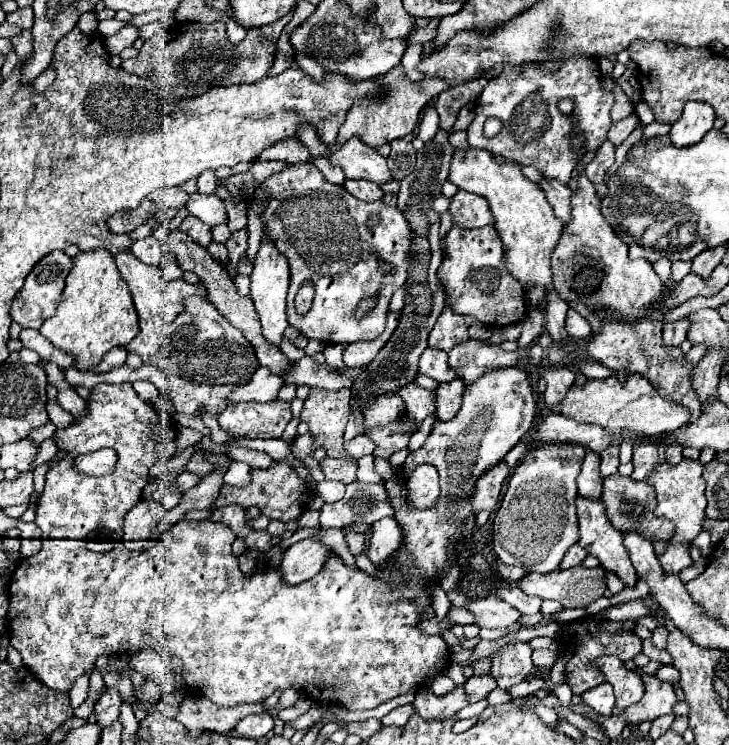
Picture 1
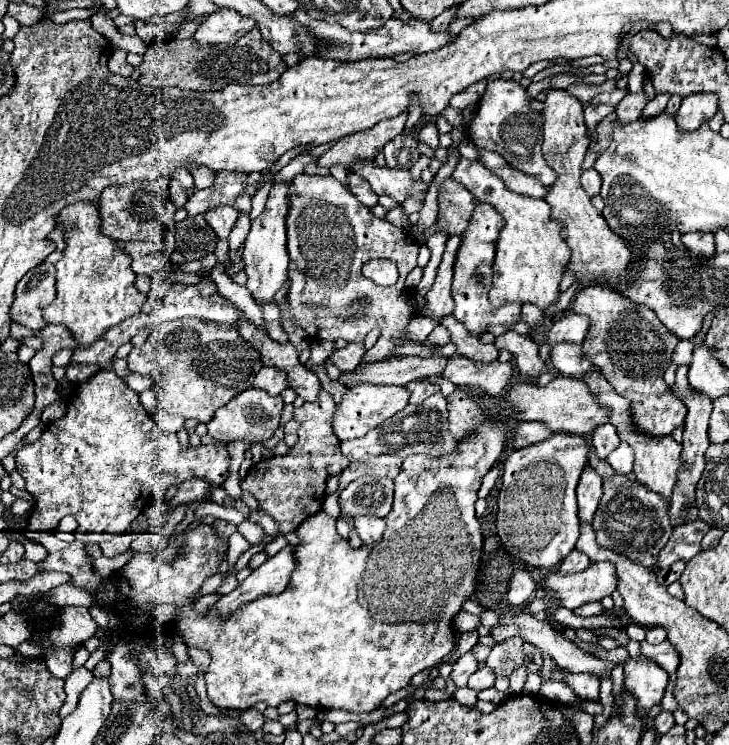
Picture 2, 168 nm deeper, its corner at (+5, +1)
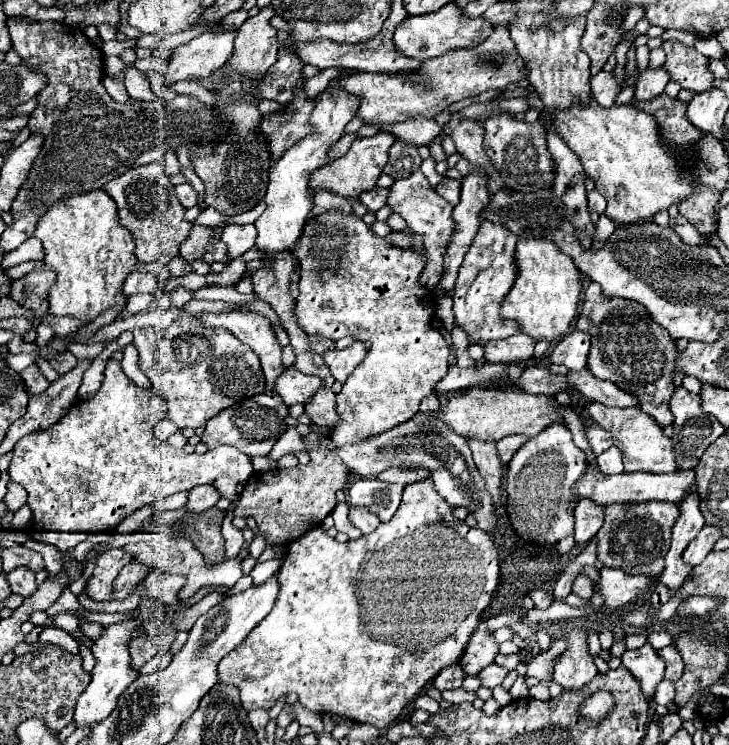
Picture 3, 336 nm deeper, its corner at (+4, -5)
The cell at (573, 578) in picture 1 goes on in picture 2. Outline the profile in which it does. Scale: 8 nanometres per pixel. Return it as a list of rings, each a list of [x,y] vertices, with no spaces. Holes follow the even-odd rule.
[[[593,562],[579,574],[551,574],[545,582],[547,592],[557,596],[557,602],[569,610],[581,604],[611,596],[617,588],[617,572],[611,562]]]

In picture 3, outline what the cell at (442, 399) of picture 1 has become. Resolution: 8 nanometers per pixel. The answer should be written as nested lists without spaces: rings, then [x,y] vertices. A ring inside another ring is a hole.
[[[468,438],[468,448],[472,450],[474,464],[482,478],[486,480],[486,486],[492,494],[494,506],[500,506],[500,478],[502,478],[502,462],[498,458],[496,442],[494,440],[478,440]]]

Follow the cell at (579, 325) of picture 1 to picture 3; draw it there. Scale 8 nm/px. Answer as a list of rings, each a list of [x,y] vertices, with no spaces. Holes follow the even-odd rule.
[[[572,330],[554,346],[550,354],[550,362],[564,364],[570,370],[580,370],[580,368],[586,368],[588,350],[590,350],[590,334]]]

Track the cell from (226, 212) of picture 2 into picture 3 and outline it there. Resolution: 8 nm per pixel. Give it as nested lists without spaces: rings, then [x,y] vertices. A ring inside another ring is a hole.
[[[226,224],[220,240],[228,246],[228,256],[238,258],[254,246],[254,224]]]

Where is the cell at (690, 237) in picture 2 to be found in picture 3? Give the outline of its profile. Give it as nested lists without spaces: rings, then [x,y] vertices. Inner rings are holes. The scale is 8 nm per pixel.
[[[678,216],[678,220],[676,220],[676,232],[682,238],[682,242],[686,242],[690,246],[698,246],[698,244],[704,242],[704,236],[684,216]]]

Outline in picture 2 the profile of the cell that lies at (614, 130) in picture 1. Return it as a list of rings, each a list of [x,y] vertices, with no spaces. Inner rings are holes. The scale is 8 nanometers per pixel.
[[[629,92],[615,108],[617,122],[619,124],[629,124],[631,120],[637,120],[647,102],[649,102],[649,98],[647,98],[645,92]]]

